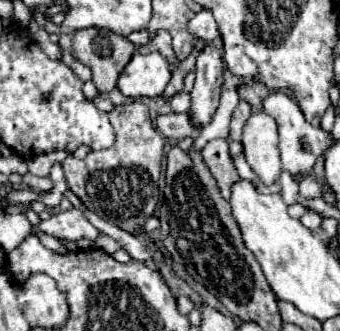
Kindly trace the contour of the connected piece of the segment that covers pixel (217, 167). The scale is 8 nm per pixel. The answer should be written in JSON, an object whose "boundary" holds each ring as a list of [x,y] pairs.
{"boundary":[[[212,139],[212,141],[208,141],[206,147],[202,149],[202,157],[204,157],[204,163],[208,165],[208,171],[212,173],[212,177],[218,183],[220,195],[224,199],[228,199],[232,183],[238,181],[236,167],[232,165],[230,153],[228,153],[228,139]]]}

